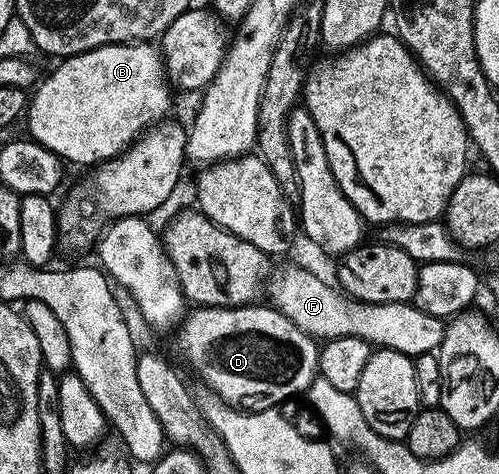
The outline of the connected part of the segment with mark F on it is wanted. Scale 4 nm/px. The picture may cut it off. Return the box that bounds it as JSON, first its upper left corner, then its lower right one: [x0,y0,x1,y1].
[267,266,445,358]

